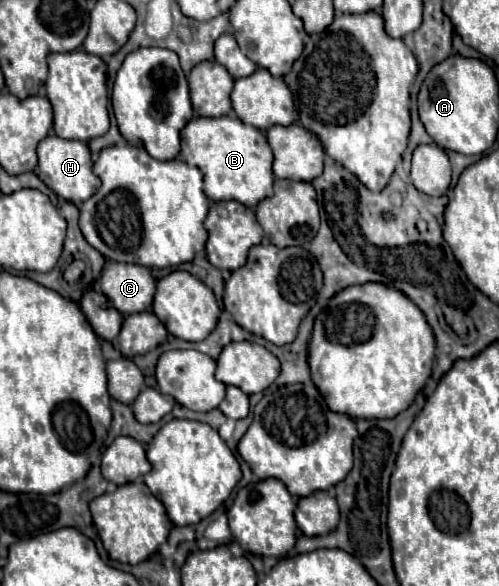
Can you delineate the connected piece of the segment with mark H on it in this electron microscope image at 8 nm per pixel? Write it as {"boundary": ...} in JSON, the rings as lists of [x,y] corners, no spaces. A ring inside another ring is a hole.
{"boundary":[[[47,136],[43,142],[39,142],[37,154],[39,154],[39,164],[35,168],[35,174],[57,196],[65,198],[67,202],[73,202],[73,204],[85,202],[99,188],[99,178],[91,170],[93,160],[91,160],[89,146],[85,142],[81,142],[81,140],[63,140],[59,136]]]}

